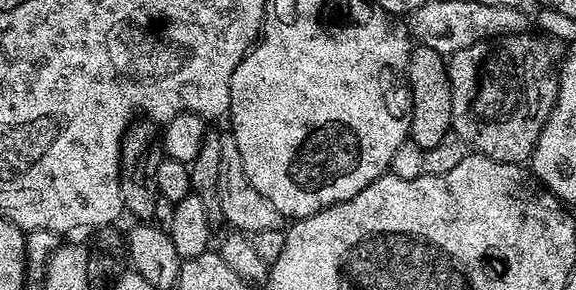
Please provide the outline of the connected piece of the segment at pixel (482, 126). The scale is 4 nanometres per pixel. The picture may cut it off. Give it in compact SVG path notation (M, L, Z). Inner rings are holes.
M535 33L506 34L488 38L447 59L448 79L452 93L452 130L475 153L499 162L524 164L538 144L538 136L556 102L558 70L552 66L548 50L535 38Z

